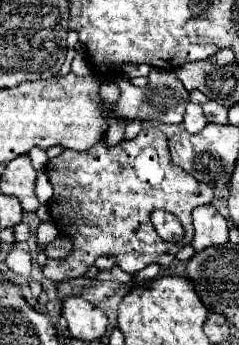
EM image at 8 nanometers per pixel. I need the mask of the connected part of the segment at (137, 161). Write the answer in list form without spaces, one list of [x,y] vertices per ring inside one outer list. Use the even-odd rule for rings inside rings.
[[[145,130],[141,136],[135,140],[123,140],[117,146],[107,146],[105,140],[95,144],[95,148],[89,148],[87,152],[71,152],[65,150],[61,156],[51,158],[47,162],[47,176],[53,186],[53,198],[47,202],[49,214],[53,224],[59,230],[59,236],[65,236],[73,242],[73,250],[63,258],[55,260],[49,258],[41,270],[43,274],[53,280],[53,282],[63,282],[63,280],[75,280],[87,274],[87,270],[95,264],[99,256],[111,254],[117,258],[117,266],[129,274],[135,274],[143,270],[147,264],[171,264],[175,254],[179,252],[181,246],[189,244],[193,238],[193,224],[191,224],[191,212],[193,208],[201,204],[209,204],[213,200],[213,190],[197,182],[191,174],[187,174],[183,168],[175,166],[169,156],[169,146],[167,138],[159,130]],[[155,210],[167,210],[179,218],[179,222],[185,228],[185,236],[181,242],[165,242],[159,240],[159,234],[155,232],[151,224],[151,212]]]

